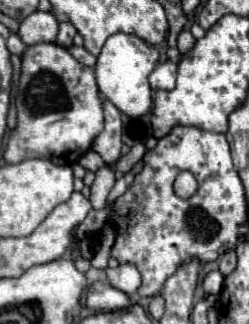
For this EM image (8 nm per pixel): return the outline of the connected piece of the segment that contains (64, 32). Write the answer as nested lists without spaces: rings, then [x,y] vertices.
[[[61,23],[59,25],[59,35],[57,35],[57,41],[55,43],[61,45],[61,47],[65,47],[65,49],[69,49],[71,43],[73,43],[75,33],[77,33],[77,29],[71,23]]]

